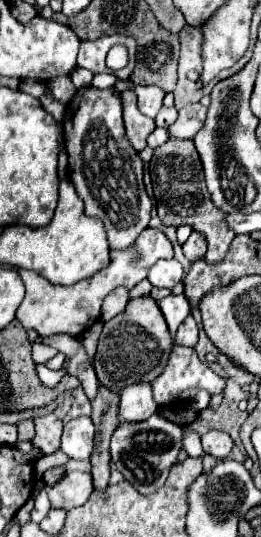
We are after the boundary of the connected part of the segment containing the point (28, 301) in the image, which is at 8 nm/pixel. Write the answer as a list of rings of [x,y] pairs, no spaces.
[[[148,227],[140,233],[140,237],[128,249],[110,251],[110,265],[108,267],[100,269],[92,277],[86,277],[70,287],[52,285],[52,283],[44,281],[40,275],[26,271],[26,269],[20,269],[18,273],[26,285],[26,297],[16,311],[16,319],[26,329],[34,329],[40,337],[48,337],[48,335],[56,335],[56,333],[66,333],[66,335],[76,337],[100,317],[102,301],[112,289],[116,289],[116,287],[132,289],[142,279],[146,279],[150,267],[158,259],[172,259],[172,257],[174,257],[174,251],[172,251],[172,245],[166,239],[166,235],[158,229]]]

